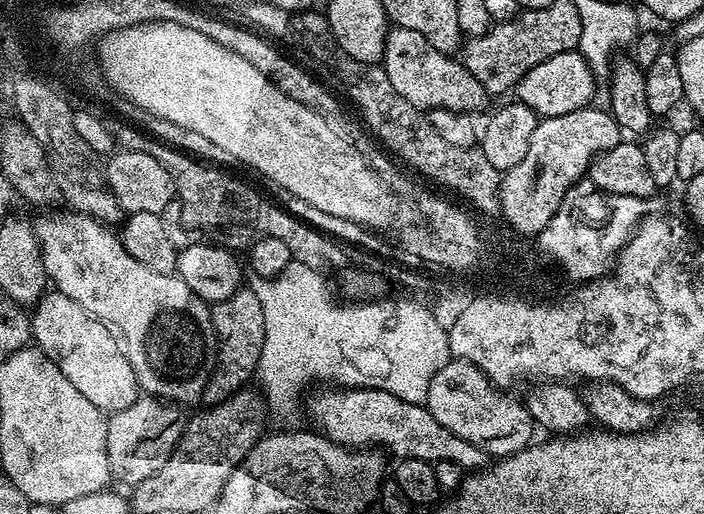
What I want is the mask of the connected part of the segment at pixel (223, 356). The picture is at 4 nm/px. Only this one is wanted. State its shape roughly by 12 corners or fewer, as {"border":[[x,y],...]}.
{"border":[[247,286],[211,305],[220,339],[203,399],[215,406],[257,375],[260,297]]}

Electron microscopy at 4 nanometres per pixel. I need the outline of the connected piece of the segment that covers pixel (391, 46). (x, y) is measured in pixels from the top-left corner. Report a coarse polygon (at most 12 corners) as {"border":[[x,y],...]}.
{"border":[[393,27],[382,66],[416,108],[476,114],[489,93],[459,59]]}

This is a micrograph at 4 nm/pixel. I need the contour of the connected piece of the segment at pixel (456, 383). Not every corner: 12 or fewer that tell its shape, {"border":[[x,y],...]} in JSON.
{"border":[[463,358],[430,382],[426,407],[492,458],[534,440],[527,403]]}

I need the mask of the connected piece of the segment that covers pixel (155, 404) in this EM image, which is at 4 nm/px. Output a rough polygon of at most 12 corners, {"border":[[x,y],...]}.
{"border":[[144,394],[107,417],[108,465],[141,484],[184,433],[181,405]]}

